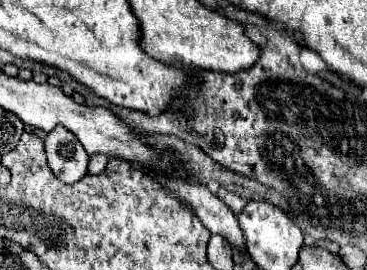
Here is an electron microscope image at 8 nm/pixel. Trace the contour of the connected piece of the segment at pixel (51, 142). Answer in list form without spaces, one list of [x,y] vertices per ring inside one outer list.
[[[58,125],[44,137],[48,167],[62,183],[76,183],[88,173],[88,153],[74,133]]]

